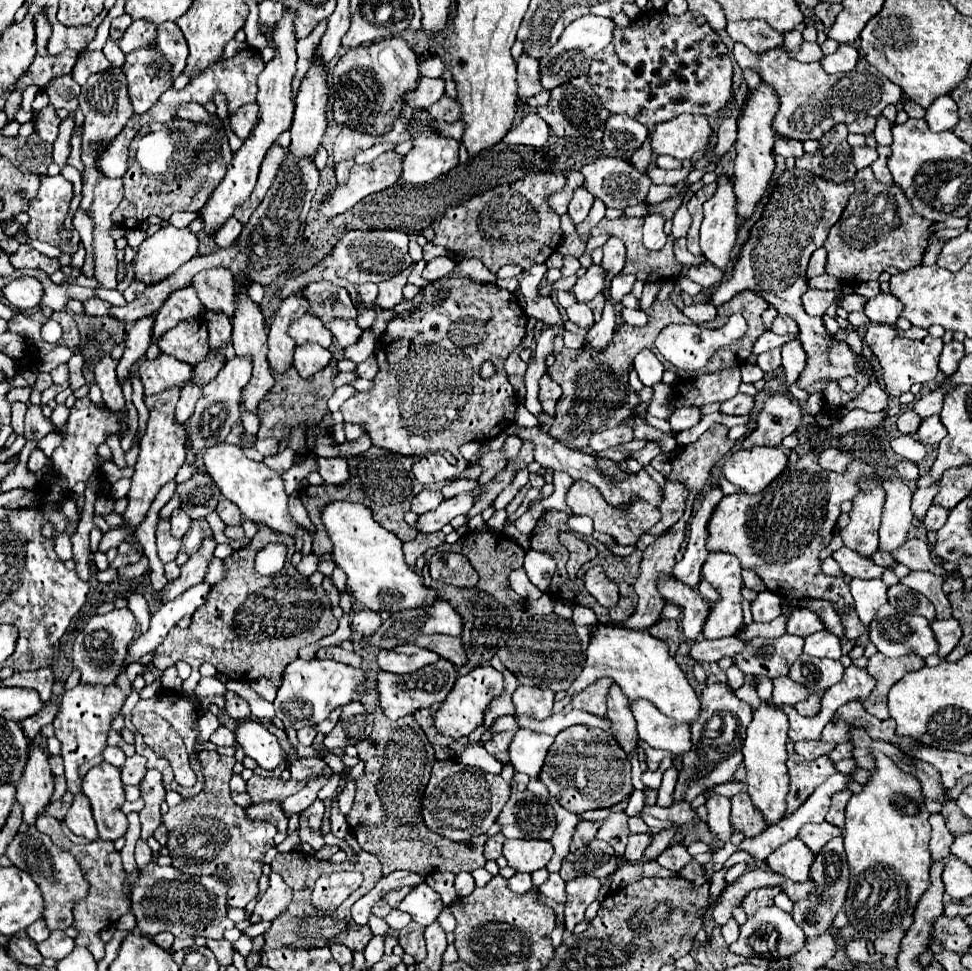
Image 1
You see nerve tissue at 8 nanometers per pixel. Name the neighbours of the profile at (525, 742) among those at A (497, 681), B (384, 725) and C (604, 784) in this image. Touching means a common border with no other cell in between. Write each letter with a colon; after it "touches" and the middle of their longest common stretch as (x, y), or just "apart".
A: apart
B: apart
C: touches (545, 757)

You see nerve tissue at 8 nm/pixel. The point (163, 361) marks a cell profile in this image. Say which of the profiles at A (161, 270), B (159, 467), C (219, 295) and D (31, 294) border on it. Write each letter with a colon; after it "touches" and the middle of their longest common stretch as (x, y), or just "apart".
A: apart
B: touches (163, 390)
C: apart
D: apart

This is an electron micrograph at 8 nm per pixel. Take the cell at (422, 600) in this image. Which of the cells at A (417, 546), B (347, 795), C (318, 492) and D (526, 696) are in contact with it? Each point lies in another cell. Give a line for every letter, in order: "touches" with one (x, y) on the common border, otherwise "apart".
A: touches (404, 558)
B: apart
C: touches (361, 504)
D: apart

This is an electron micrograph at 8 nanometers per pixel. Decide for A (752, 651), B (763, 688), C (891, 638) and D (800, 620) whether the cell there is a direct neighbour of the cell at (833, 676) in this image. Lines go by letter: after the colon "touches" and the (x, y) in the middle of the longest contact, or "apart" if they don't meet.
A: touches (793, 663)
B: apart
C: apart
D: apart

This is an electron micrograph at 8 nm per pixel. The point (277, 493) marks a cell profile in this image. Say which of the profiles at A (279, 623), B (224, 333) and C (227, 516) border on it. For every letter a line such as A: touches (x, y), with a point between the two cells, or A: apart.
A: touches (275, 530)
B: apart
C: touches (235, 504)

